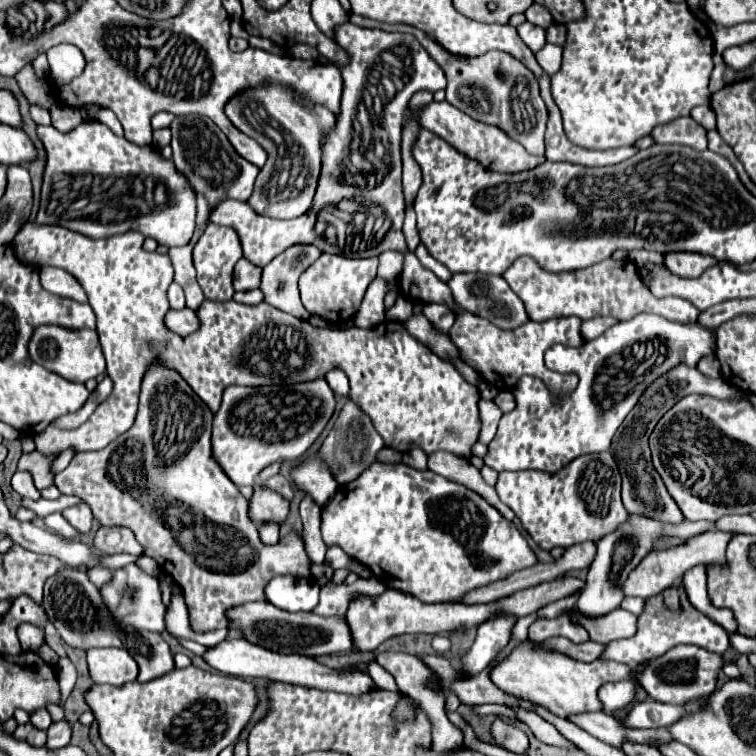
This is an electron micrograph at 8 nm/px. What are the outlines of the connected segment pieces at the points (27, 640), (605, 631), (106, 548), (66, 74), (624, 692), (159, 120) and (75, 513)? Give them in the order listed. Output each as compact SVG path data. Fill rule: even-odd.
M19 624L17 634L25 652L35 652L43 644L43 632L33 624Z
M617 608L615 612L601 616L601 618L587 618L585 620L581 614L577 614L577 622L581 622L587 628L593 642L607 644L611 640L633 636L637 618L631 612Z
M101 526L93 538L93 548L99 554L135 554L141 556L145 550L141 548L141 544L137 544L137 538L133 536L133 532L129 528L109 528L109 526Z
M59 44L47 50L49 58L50 78L49 85L60 86L70 83L85 70L85 58L81 50L73 44Z
M617 682L617 684L605 684L599 690L599 700L603 702L603 708L607 714L611 714L617 708L627 706L635 696L635 684L633 682Z
M157 112L155 116L153 116L153 120L151 120L151 128L153 130L157 130L157 128L167 128L171 122L173 122L173 114L171 112Z
M81 502L81 504L73 506L73 508L65 508L65 510L63 510L63 516L65 516L65 520L67 520L73 528L77 528L79 532L89 532L91 526L93 526L91 508L89 508L85 502Z

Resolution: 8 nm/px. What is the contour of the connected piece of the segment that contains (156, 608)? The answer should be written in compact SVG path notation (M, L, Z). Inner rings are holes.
M129 564L125 568L113 570L111 582L101 586L101 598L105 600L105 606L109 606L109 612L113 620L121 626L131 626L137 630L149 630L149 632L163 632L165 630L165 614L167 608L161 602L161 588L159 580L147 572L143 572L137 564Z

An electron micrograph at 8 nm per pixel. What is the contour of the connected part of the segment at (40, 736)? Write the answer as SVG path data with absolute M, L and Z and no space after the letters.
M31 722L21 724L21 726L13 732L13 736L15 736L15 738L19 738L19 740L29 742L29 744L33 744L33 746L43 746L43 744L45 744L45 740L47 740L47 732L45 732L45 730L35 728Z

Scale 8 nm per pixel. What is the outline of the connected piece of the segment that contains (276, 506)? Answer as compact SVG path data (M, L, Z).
M255 484L253 488L255 488L255 494L249 502L249 514L251 514L253 522L257 522L257 524L267 522L267 520L273 520L277 524L283 522L289 512L289 500L281 498L273 490L261 488L261 484Z

